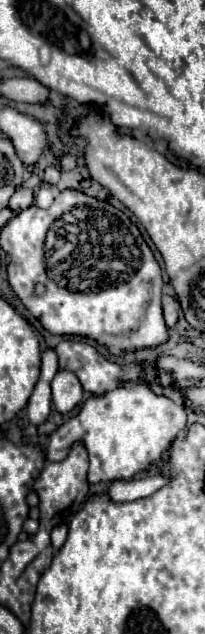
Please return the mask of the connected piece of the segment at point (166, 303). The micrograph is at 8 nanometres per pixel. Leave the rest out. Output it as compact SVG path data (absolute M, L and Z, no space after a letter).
M170 295L162 297L162 307L164 307L164 319L168 327L174 327L178 321L178 313L180 313L180 305L176 299L172 299Z

